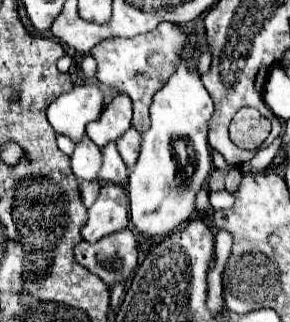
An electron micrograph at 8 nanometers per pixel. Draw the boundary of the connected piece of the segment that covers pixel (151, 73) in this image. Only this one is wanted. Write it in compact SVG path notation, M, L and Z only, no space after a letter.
M160 23L154 31L132 39L128 37L104 39L90 51L98 61L96 79L108 87L116 87L126 95L130 95L134 103L132 125L140 133L144 133L146 127L150 127L150 115L148 115L150 101L154 93L158 93L158 89L162 89L162 85L166 85L170 75L176 71L184 45L186 45L186 33L182 33L172 23Z

